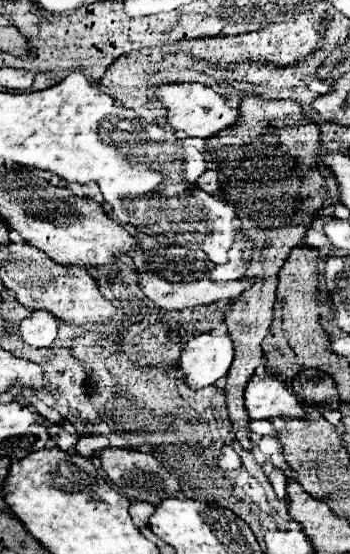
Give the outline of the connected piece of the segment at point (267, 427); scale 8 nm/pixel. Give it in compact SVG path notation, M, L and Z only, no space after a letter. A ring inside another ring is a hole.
M251 421L249 429L253 433L257 433L257 435L273 435L275 433L275 429L273 429L273 425L269 421Z

